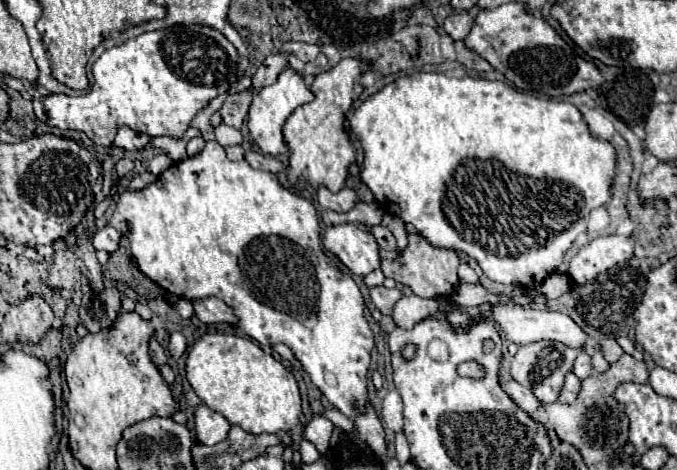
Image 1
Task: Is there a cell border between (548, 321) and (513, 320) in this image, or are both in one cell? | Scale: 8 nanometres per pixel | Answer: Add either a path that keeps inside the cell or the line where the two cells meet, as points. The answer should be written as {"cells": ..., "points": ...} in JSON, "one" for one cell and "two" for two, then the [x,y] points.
{"cells":"one","points":[[517,323]]}

